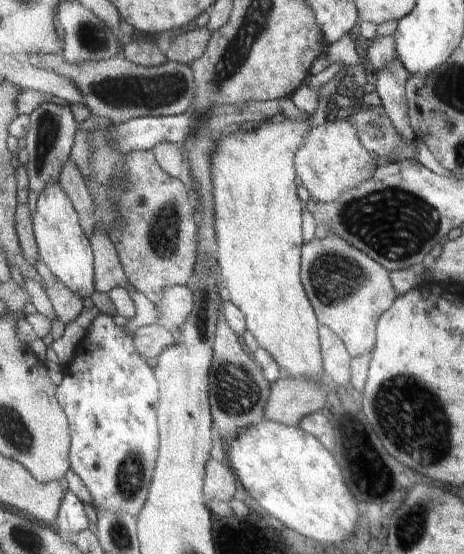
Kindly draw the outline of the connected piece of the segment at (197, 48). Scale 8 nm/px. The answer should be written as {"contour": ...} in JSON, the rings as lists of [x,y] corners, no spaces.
{"contour":[[[206,28],[177,35],[171,39],[165,54],[170,61],[179,65],[191,65],[205,55],[211,37],[212,33]]]}

